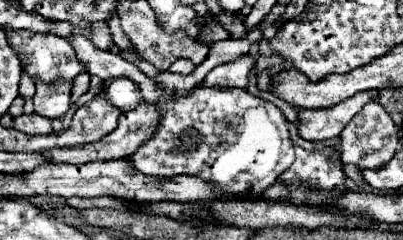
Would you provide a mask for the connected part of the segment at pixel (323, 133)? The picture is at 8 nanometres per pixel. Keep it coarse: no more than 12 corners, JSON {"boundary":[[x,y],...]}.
{"boundary":[[366,90],[330,106],[302,110],[298,132],[306,140],[338,136],[360,108],[378,100]]}

